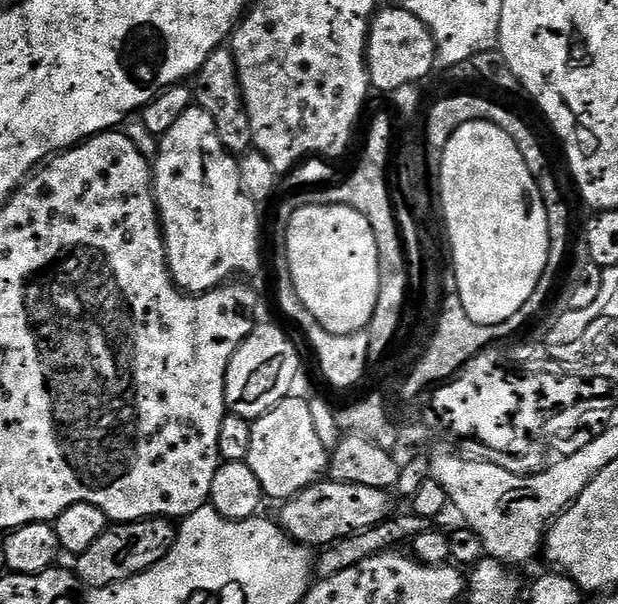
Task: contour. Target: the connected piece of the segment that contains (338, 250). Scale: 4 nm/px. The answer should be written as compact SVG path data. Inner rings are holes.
M309 205L295 207L292 212L287 223L285 250L297 297L301 297L305 309L309 309L309 313L329 329L329 333L348 335L366 329L371 323L373 309L377 309L379 292L377 237L373 237L369 221L365 221L357 209L349 209L345 205Z

